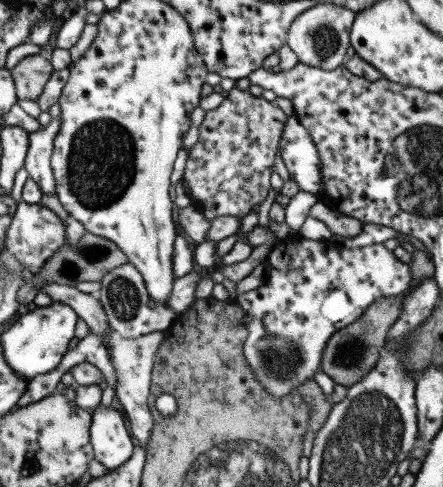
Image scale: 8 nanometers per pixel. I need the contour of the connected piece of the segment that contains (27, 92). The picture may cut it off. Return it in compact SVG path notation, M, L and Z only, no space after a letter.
M45 54L21 59L11 70L18 99L38 100L54 67Z

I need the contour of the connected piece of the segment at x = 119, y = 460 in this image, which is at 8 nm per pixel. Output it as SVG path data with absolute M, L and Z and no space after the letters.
M100 403L94 410L89 433L95 459L107 469L115 469L130 460L134 442L118 410Z

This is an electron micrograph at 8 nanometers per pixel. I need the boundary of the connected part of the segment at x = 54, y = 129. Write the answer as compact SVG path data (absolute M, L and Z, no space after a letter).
M60 116L52 119L44 128L29 133L27 157L23 167L28 171L29 177L40 186L42 193L54 194L55 178L51 167L53 141L60 129Z

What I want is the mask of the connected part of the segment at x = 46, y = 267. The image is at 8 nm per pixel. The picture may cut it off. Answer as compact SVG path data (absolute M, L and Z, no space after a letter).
M84 232L76 244L66 241L45 263L34 276L26 281L18 291L21 304L28 305L33 302L34 296L38 294L43 286L55 282L64 286L75 287L78 282L98 282L102 280L109 270L118 268L129 262L124 251L111 240Z

